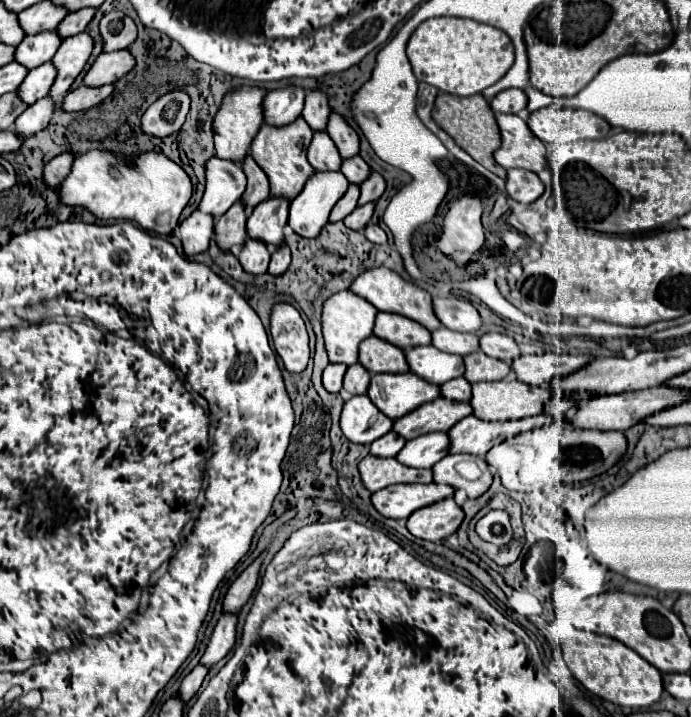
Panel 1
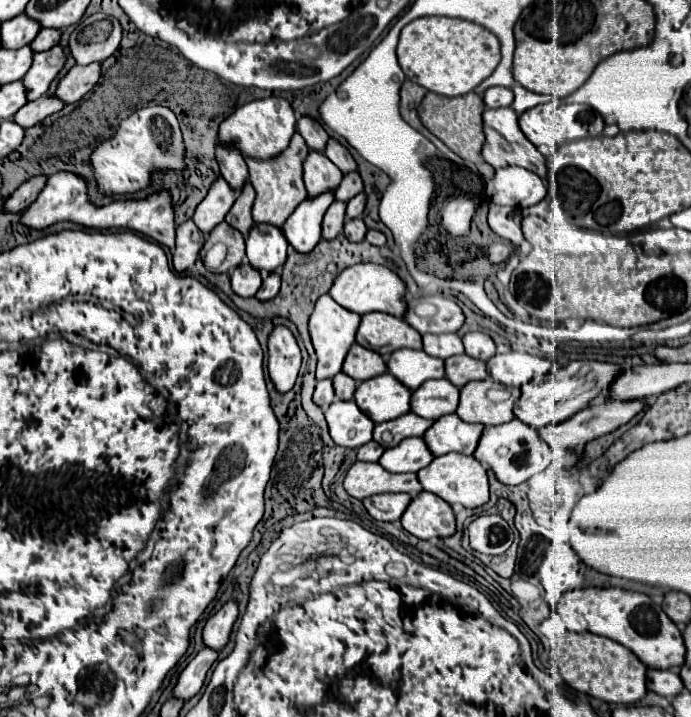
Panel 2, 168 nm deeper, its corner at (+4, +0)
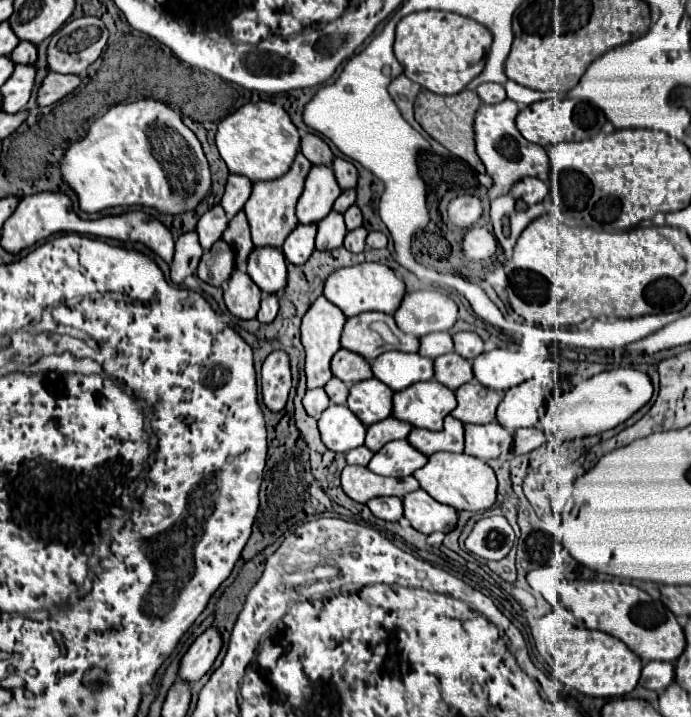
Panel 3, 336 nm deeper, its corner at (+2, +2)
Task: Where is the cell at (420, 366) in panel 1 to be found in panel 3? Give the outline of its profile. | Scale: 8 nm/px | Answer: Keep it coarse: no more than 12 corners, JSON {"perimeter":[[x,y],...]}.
{"perimeter":[[384,352],[372,374],[394,392],[434,378],[434,362]]}

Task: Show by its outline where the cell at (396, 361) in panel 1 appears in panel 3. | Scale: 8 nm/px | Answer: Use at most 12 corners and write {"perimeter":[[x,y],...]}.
{"perimeter":[[348,350],[332,356],[330,370],[344,384],[372,378],[364,358]]}

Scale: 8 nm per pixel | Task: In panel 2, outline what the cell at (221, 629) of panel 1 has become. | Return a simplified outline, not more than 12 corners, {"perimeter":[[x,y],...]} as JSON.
{"perimeter":[[202,648],[182,670],[174,696],[190,700],[218,660],[218,650]]}

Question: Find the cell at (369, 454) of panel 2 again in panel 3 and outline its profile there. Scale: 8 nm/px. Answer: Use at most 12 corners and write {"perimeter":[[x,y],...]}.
{"perimeter":[[366,446],[346,452],[346,462],[366,466],[374,452]]}

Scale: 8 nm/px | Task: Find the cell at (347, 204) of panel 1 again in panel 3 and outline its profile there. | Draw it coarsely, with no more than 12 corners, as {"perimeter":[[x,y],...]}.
{"perimeter":[[334,210],[318,226],[316,250],[334,250],[346,236]]}

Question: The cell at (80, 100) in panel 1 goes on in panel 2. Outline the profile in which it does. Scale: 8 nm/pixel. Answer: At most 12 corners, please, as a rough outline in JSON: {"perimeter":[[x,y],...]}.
{"perimeter":[[42,96],[14,114],[14,122],[30,128],[66,104],[58,96]]}

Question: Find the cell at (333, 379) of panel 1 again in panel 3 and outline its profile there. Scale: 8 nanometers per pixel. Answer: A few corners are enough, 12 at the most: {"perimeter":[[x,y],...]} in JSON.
{"perimeter":[[322,388],[308,390],[302,406],[308,416],[318,416],[330,406]]}

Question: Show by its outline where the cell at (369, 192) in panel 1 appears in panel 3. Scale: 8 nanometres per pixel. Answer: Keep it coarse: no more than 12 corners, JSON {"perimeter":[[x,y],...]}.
{"perimeter":[[350,206],[344,214],[346,230],[362,226],[362,212]]}

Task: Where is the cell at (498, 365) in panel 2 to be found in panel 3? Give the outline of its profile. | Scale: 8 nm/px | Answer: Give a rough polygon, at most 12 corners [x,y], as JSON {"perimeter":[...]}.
{"perimeter":[[506,348],[472,360],[474,378],[496,392],[528,380],[532,366]]}

